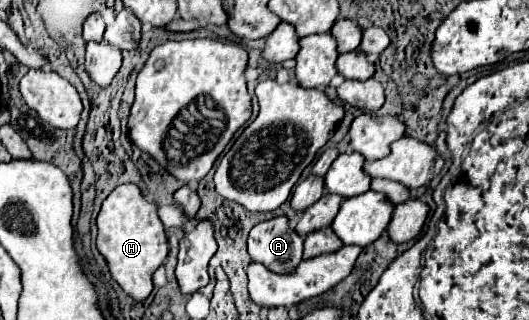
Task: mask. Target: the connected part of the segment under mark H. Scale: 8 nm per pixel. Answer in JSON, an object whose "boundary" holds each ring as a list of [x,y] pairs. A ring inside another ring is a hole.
{"boundary":[[[119,185],[103,201],[97,215],[97,249],[109,265],[115,283],[135,301],[145,301],[153,291],[151,275],[167,257],[167,237],[157,217],[157,205],[145,201],[137,185]]]}

